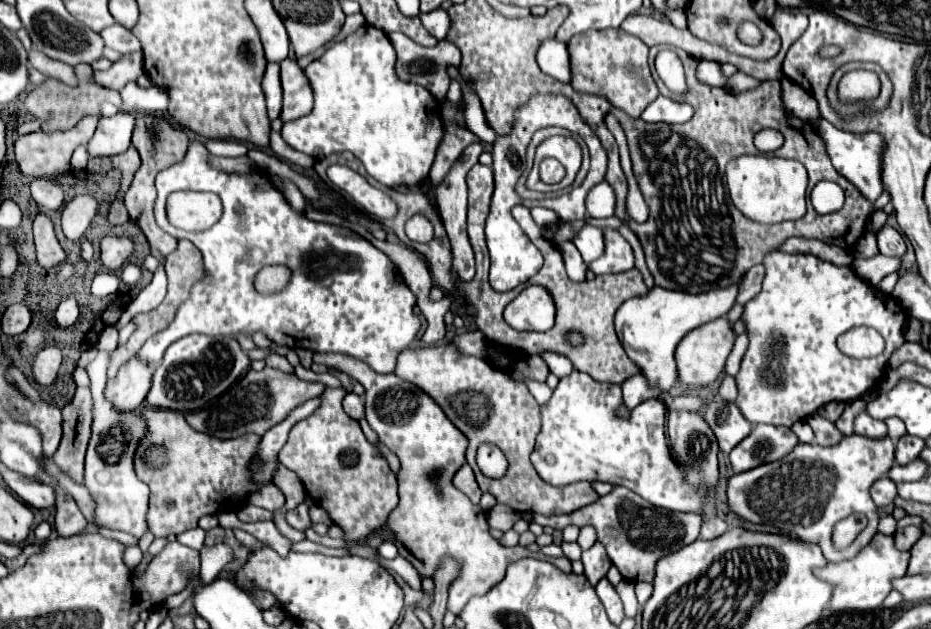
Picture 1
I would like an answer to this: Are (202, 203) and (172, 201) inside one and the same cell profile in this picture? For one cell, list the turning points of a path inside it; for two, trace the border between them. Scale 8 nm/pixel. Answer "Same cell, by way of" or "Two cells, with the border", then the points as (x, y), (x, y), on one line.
Same cell, by way of (187, 204)

